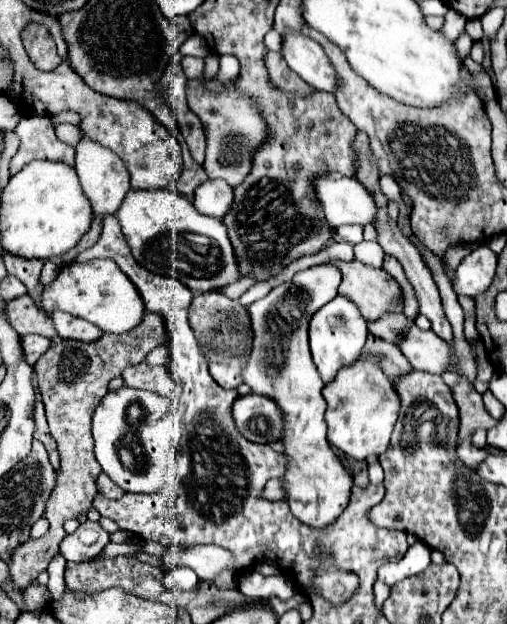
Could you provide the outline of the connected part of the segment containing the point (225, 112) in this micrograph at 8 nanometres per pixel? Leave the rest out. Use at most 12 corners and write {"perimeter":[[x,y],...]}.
{"perimeter":[[210,53],[204,77],[188,81],[188,105],[208,137],[210,179],[238,187],[268,127],[254,99],[228,83],[202,89],[218,73]]}

